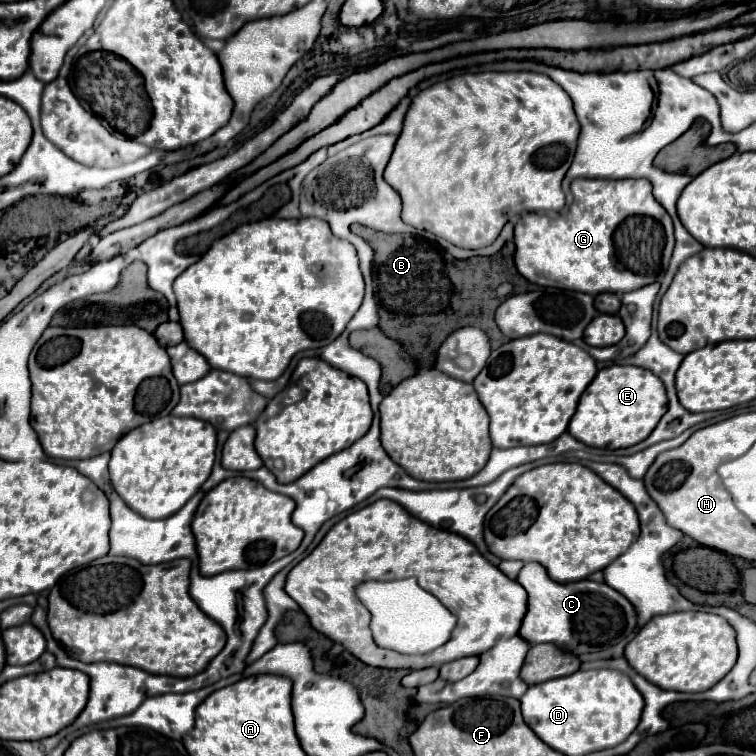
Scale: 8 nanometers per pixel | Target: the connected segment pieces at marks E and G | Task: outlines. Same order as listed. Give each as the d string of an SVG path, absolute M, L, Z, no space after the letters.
M615 364L599 370L595 380L583 392L577 412L569 422L569 434L593 448L629 448L653 432L665 410L665 386L653 372L639 366Z
M575 178L571 182L571 192L573 204L569 206L567 214L549 218L529 212L515 226L515 264L529 282L595 296L603 292L622 295L663 278L675 246L673 222L667 210L653 196L653 186L649 180Z

